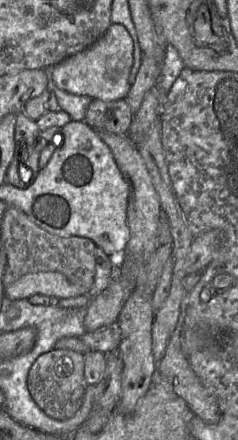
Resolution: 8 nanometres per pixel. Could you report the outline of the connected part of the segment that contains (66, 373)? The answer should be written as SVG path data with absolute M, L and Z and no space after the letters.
M54 348L36 359L29 371L27 385L32 399L47 416L65 420L80 408L88 385L84 367L84 355L68 349Z

